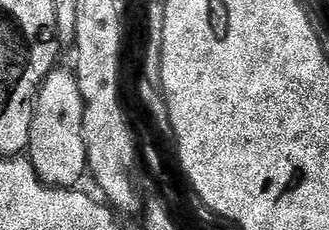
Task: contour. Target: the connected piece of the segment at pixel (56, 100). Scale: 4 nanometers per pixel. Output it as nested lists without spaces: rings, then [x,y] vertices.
[[[57,66],[47,74],[35,97],[33,118],[29,128],[27,157],[34,170],[48,186],[72,189],[86,175],[87,153],[84,138],[84,104],[79,79],[70,68]]]

